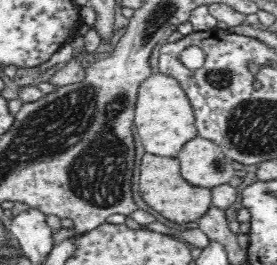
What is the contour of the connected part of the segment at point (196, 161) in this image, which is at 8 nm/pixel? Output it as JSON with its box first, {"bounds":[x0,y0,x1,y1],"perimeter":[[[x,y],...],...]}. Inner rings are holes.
{"bounds":[176,135,233,187],"perimeter":[[[199,135],[186,141],[176,155],[182,177],[198,187],[222,185],[233,175],[232,161],[226,158],[220,146]]]}

